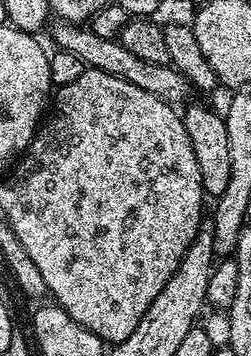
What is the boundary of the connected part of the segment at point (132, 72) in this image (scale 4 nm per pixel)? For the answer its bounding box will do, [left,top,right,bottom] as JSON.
[52,22,191,106]

